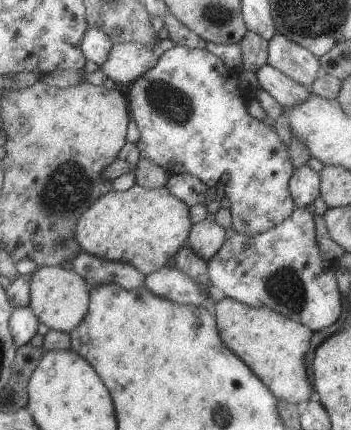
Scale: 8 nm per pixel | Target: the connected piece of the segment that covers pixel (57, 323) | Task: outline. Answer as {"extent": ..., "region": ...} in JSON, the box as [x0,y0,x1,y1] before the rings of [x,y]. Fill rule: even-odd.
{"extent":[29,266,92,334],"region":[[[45,266],[31,275],[29,306],[37,319],[51,330],[69,334],[87,315],[92,287],[75,270],[65,269],[63,266]]]}

